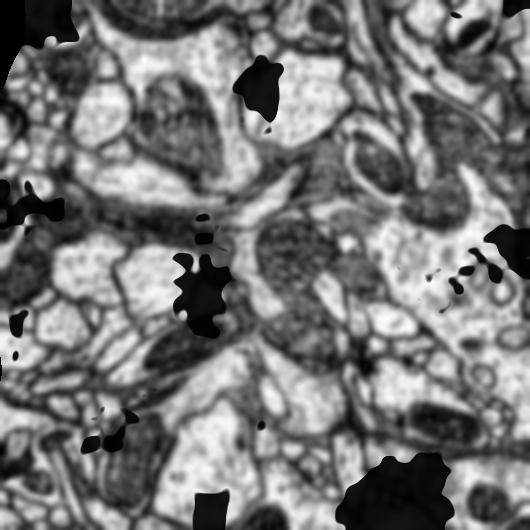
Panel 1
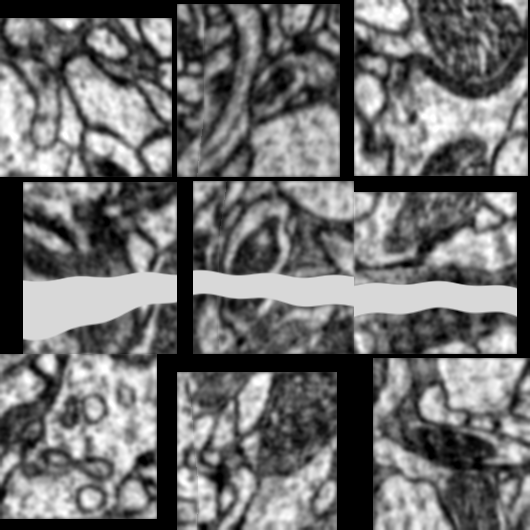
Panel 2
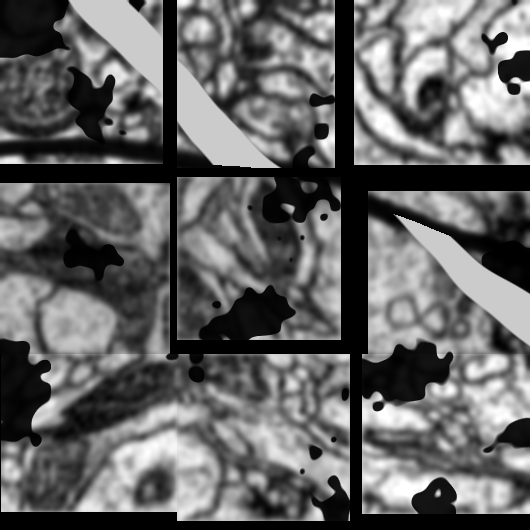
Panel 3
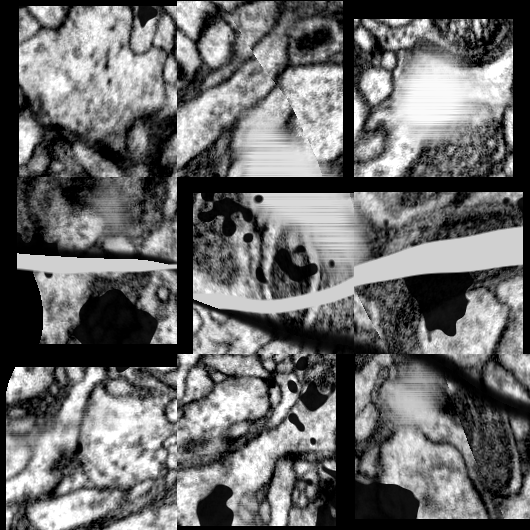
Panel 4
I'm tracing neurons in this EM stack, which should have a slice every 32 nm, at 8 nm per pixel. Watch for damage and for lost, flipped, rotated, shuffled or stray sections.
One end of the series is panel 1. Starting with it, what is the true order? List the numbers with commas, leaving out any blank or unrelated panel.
1, 2, 4, 3

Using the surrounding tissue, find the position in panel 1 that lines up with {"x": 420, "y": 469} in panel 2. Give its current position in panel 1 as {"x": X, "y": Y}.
{"x": 195, "y": 394}

